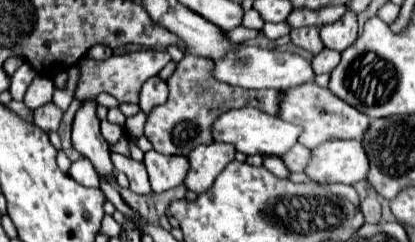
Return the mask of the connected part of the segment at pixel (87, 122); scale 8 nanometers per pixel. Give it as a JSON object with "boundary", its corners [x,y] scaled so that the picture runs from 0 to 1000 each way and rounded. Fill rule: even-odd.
{"boundary":[[[231,417],[198,426],[173,525],[173,599],[227,682],[241,740],[275,723],[260,591],[241,550],[241,500],[231,483]]]}

